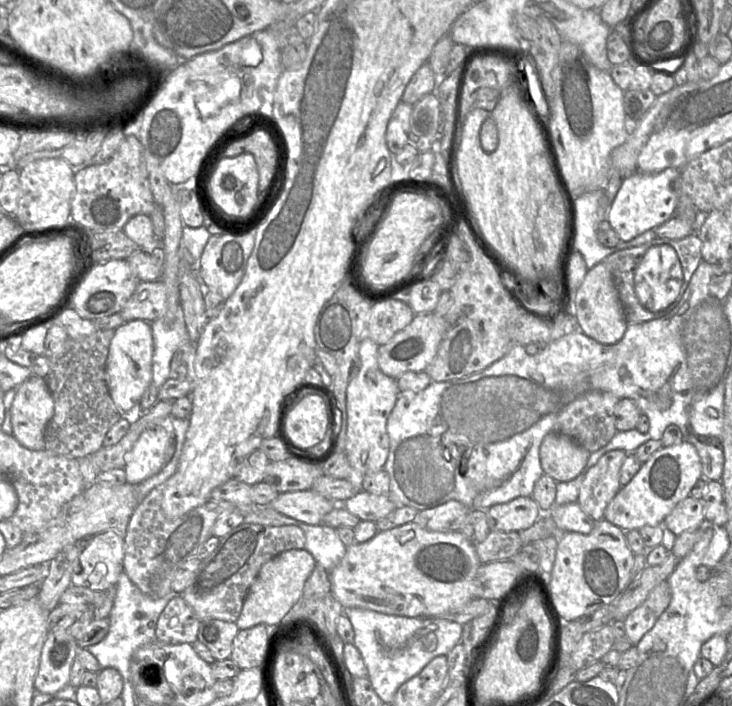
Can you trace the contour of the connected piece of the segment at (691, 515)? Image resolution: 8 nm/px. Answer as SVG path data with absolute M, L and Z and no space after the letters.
M689 495L666 516L663 526L679 536L684 532L704 525L704 521L705 514L702 499L695 499Z

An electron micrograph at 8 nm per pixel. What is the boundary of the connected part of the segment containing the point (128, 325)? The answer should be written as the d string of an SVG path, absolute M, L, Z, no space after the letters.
M135 319L127 321L115 330L108 351L106 375L110 395L122 413L134 409L152 383L153 354L154 342L150 322Z

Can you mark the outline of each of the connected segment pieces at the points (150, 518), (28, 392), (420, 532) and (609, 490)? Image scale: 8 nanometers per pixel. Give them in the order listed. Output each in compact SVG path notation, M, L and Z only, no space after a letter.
M156 487L135 508L124 536L124 559L123 569L129 579L147 596L160 599L171 593L171 582L177 569L188 559L198 554L199 547L210 537L211 530L216 520L221 515L238 512L248 516L259 510L259 505L242 505L225 500L208 500L178 518L168 518L162 510L163 491L162 487Z
M32 375L16 388L10 410L12 436L29 450L43 450L44 431L53 411L54 402L45 379Z
M410 522L396 528L379 531L364 543L347 547L339 564L329 572L331 594L343 608L360 608L388 615L410 618L438 618L476 597L476 577L480 566L475 545L461 532L434 532Z
M612 450L586 473L579 489L578 504L595 522L603 519L607 505L622 487L620 470L628 453Z

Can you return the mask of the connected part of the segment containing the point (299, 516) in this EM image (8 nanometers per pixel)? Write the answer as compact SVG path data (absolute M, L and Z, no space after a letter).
M313 490L295 491L279 493L278 497L270 503L270 506L277 512L290 518L299 520L306 524L320 525L326 514L333 510L336 505L343 503L335 503L325 497L317 494Z

